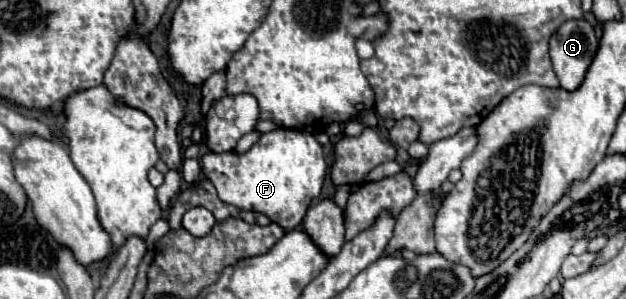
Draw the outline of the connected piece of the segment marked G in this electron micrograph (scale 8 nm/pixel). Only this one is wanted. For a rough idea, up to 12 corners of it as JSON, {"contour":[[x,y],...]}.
{"contour":[[585,18],[567,20],[549,40],[561,88],[579,88],[597,36]]}

